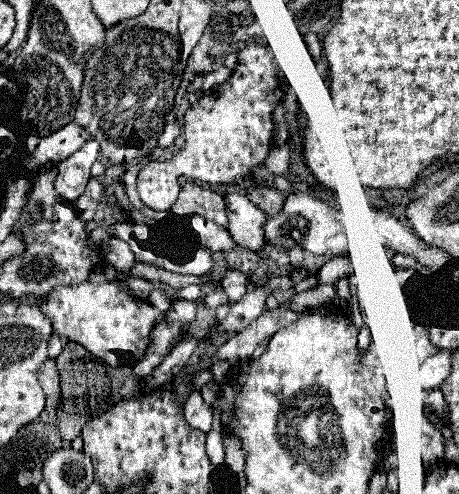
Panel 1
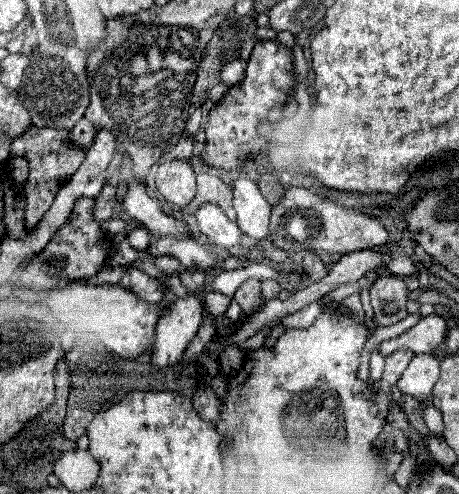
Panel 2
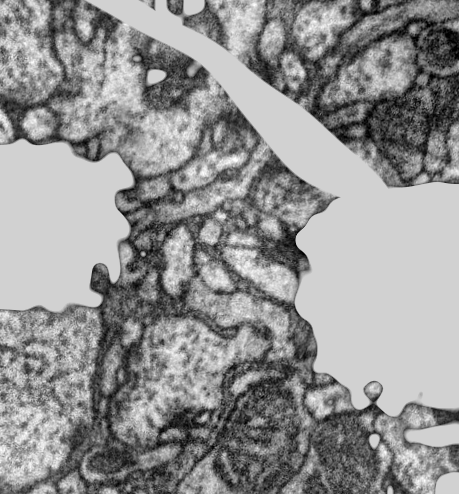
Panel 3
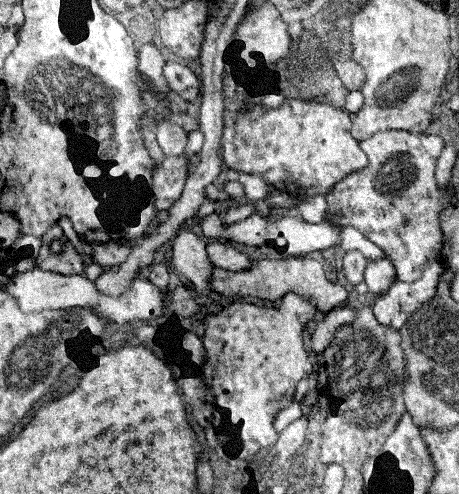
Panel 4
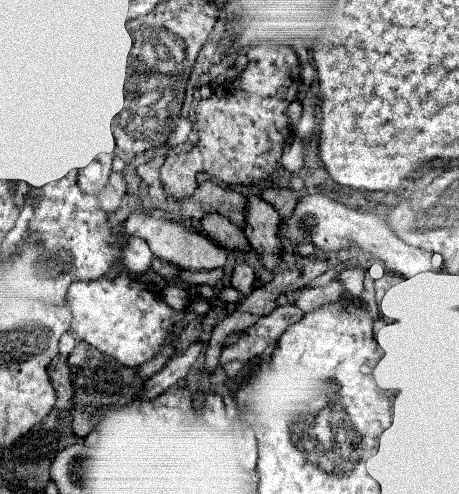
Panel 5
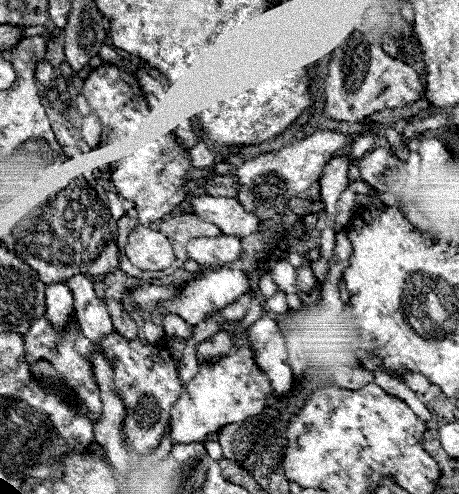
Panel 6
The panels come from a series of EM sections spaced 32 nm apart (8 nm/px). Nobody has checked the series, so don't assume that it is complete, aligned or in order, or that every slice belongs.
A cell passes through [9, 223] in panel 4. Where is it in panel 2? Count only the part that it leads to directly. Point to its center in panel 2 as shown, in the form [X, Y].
[428, 336]

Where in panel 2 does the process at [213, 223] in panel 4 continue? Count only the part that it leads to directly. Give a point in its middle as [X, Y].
[249, 294]

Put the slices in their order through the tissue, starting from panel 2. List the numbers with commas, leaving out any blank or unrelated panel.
2, 6, 1, 5, 3, 4

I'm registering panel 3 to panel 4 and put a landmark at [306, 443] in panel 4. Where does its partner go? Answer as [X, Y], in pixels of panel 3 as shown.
[178, 466]

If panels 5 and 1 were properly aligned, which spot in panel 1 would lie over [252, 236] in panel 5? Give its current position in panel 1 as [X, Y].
[240, 239]

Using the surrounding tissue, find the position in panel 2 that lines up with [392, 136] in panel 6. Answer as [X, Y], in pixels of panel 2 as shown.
[422, 284]

